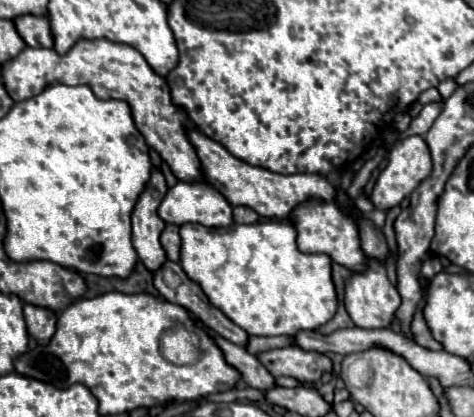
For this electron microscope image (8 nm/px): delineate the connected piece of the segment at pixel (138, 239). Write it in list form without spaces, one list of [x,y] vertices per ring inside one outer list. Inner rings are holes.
[[[153,169],[153,175],[141,193],[135,211],[133,211],[133,247],[141,259],[141,263],[155,273],[165,261],[167,255],[163,251],[163,245],[159,241],[159,235],[163,233],[165,221],[159,219],[159,203],[163,201],[163,195],[167,193],[165,177],[161,171]]]

